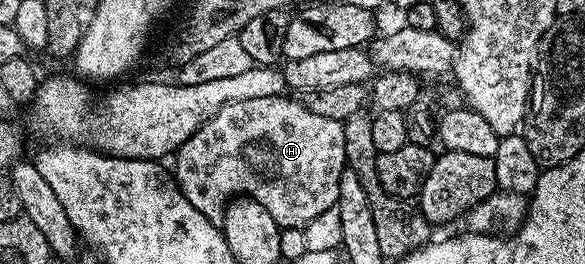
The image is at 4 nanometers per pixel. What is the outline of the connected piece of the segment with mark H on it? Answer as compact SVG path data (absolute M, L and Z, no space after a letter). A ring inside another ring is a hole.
M286 94L231 102L224 105L212 119L207 121L201 128L198 128L196 134L192 134L192 138L188 138L182 144L182 147L178 149L173 160L172 175L178 181L179 190L184 194L184 198L188 198L188 202L192 202L192 206L196 206L196 210L200 210L200 214L204 214L208 219L215 222L221 221L226 211L228 198L233 197L235 194L245 194L249 199L260 202L260 206L264 206L264 210L268 210L268 214L272 214L272 218L277 222L279 228L303 229L308 222L312 222L312 218L324 214L324 210L333 208L338 203L338 180L342 176L342 169L347 167L343 121L324 118L324 114L312 114L312 110L308 110L301 99L291 98Z

